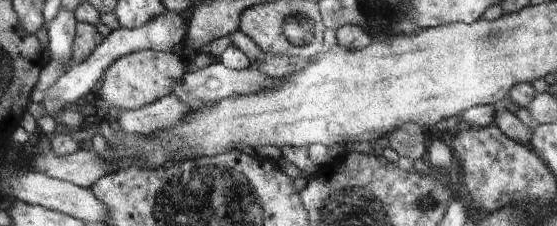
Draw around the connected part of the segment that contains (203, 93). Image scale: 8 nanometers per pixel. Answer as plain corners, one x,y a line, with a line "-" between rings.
216,59
215,63
203,69
193,68
189,74
185,74
178,82
173,94
188,106
195,106
197,100
204,100
210,104
216,103
224,98
235,98
241,95
262,93
275,89
280,84
279,79
272,79
259,69
249,67
248,69
235,70
227,68

